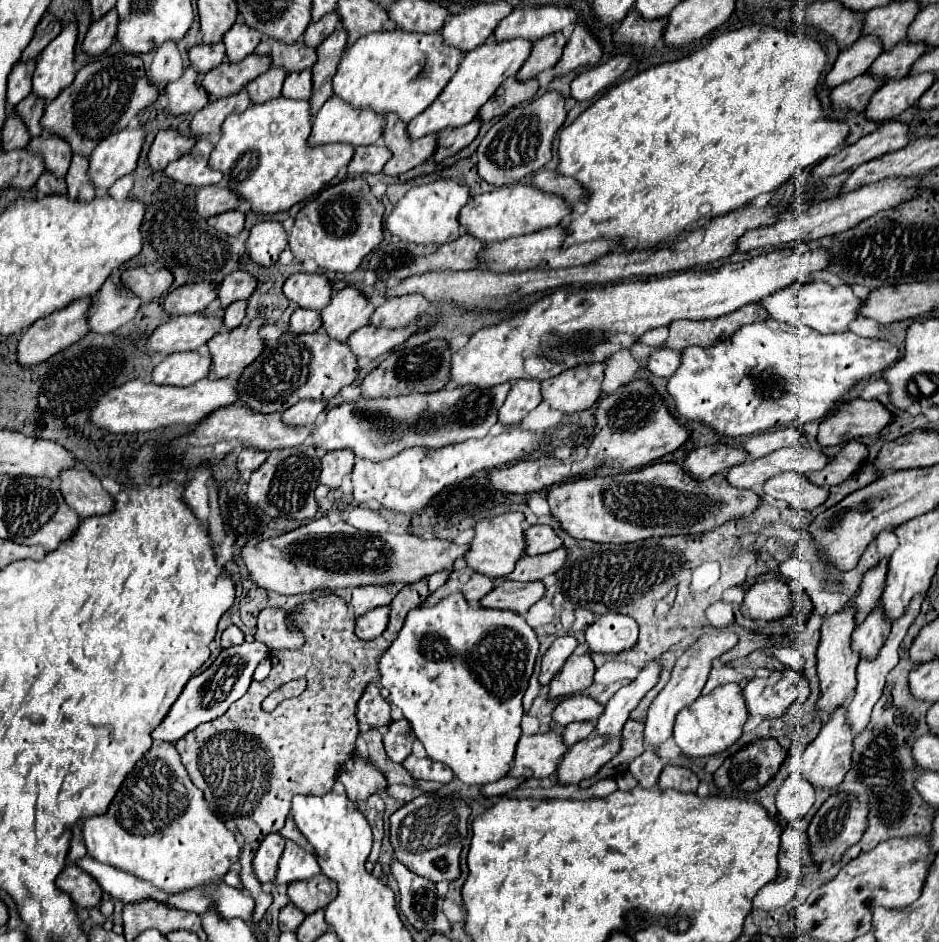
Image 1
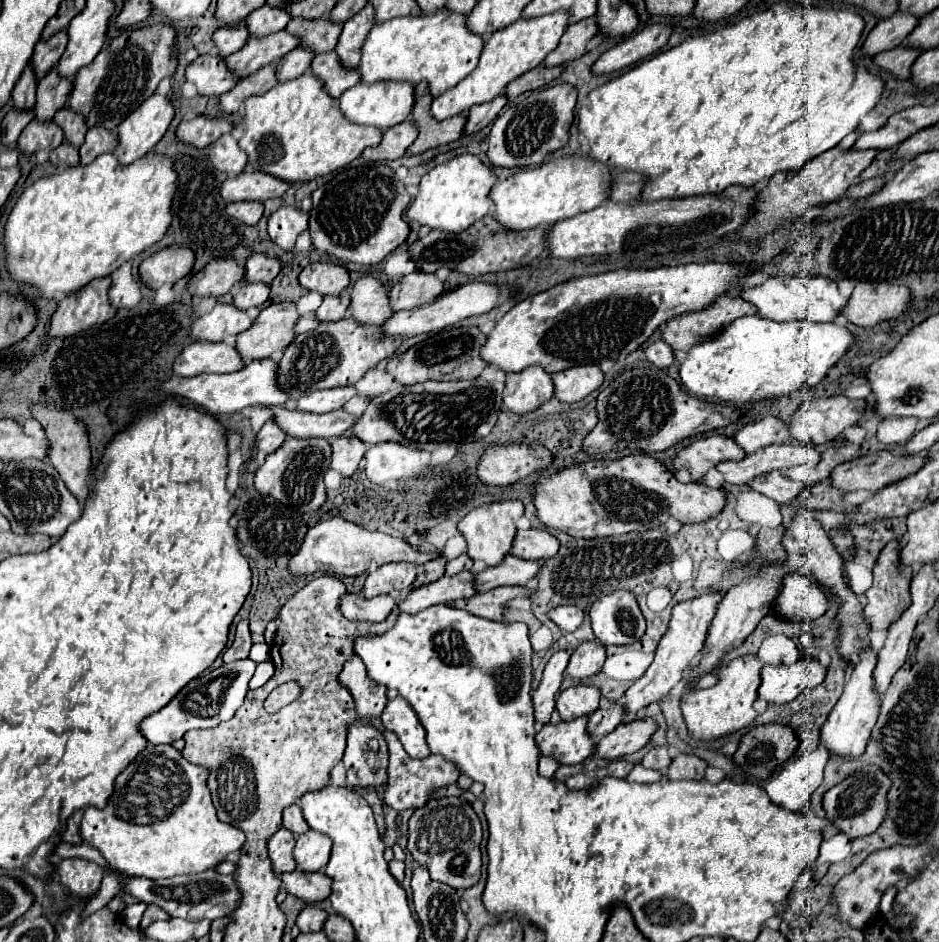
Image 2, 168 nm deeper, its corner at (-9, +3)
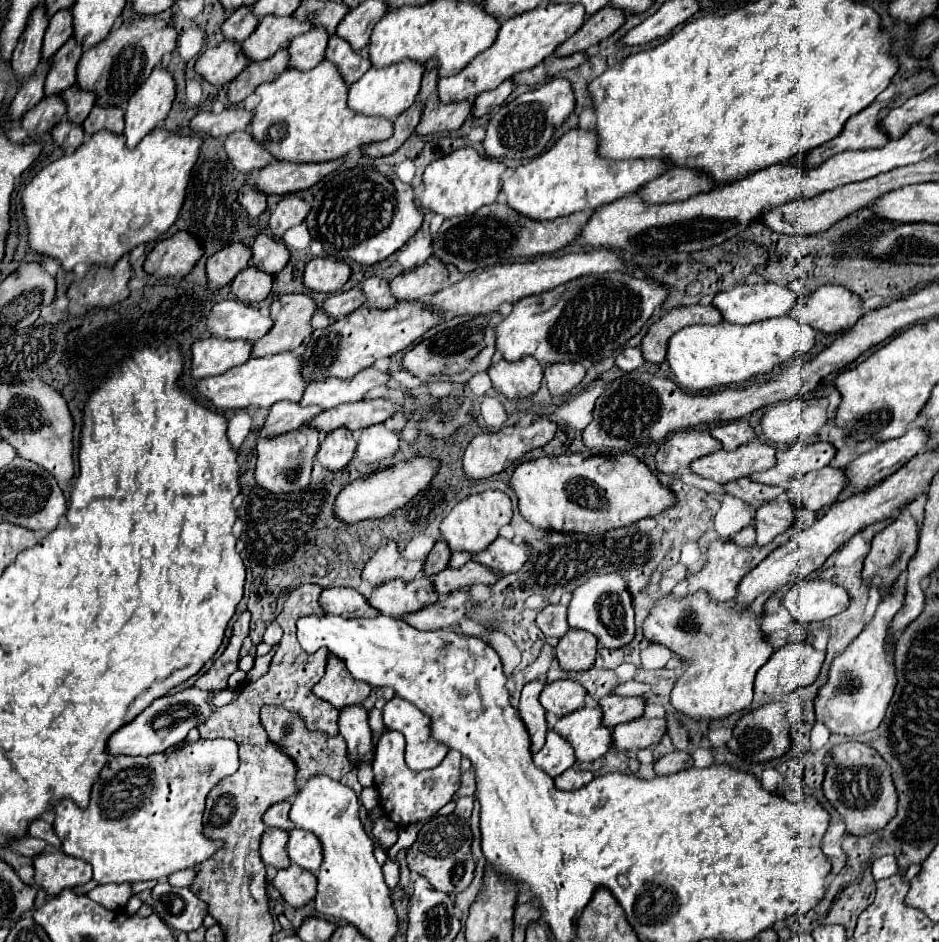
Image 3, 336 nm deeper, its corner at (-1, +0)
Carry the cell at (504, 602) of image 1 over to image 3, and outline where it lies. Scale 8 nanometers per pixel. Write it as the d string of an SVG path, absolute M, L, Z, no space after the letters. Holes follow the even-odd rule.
M454 590L446 596L440 596L436 604L420 608L404 616L404 622L418 630L454 630L458 628L460 620L466 618L466 604L468 594L466 590Z

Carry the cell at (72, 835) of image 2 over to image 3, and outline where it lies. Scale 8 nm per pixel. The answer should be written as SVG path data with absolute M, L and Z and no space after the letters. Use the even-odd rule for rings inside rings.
M44 818L32 820L30 822L30 834L34 838L40 838L40 840L48 842L54 848L60 848L60 840L58 840L58 836L54 836L54 830L52 830L52 818L48 818L48 820L44 820Z

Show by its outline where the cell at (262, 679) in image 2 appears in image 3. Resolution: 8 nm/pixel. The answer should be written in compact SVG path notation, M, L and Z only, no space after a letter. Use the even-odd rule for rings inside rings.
M228 687L216 695L210 702L211 706L214 708L222 707L229 704L238 696L238 687L232 688Z

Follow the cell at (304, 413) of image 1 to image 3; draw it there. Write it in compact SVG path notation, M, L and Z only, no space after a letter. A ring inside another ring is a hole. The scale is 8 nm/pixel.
M370 366L362 372L358 372L354 378L350 380L342 380L342 378L324 378L324 380L316 380L310 382L304 398L302 398L302 406L322 406L324 410L330 410L334 406L340 404L350 404L350 402L358 402L366 396L366 392L370 392L376 386L382 386L390 380L390 374L386 370L378 370L376 366Z

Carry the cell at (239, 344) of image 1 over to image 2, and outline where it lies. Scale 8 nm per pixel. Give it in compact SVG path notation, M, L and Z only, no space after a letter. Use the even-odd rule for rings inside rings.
M272 303L260 311L250 329L236 335L236 351L244 363L268 359L294 339L298 311L294 303Z

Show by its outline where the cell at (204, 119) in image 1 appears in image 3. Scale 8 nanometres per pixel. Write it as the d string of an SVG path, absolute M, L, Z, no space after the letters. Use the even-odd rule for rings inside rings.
M278 50L278 54L274 54L272 58L266 58L262 62L254 62L250 64L240 76L236 76L232 82L230 82L230 88L228 88L228 100L232 104L238 104L242 102L248 94L252 94L262 82L270 82L274 80L278 74L282 74L286 68L288 68L288 62L290 62L290 56L288 56L288 50Z

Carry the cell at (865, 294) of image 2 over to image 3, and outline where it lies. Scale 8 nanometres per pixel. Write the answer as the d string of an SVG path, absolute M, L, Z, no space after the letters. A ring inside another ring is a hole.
M818 286L810 294L802 294L790 316L800 324L808 324L814 330L836 334L854 326L854 322L862 316L858 296L846 292L842 286Z

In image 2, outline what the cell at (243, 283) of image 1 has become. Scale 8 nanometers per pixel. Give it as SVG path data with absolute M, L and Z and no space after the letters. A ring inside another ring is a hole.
M254 253L246 261L246 275L244 281L252 283L272 283L272 279L278 275L280 263L274 257L268 257L264 253Z

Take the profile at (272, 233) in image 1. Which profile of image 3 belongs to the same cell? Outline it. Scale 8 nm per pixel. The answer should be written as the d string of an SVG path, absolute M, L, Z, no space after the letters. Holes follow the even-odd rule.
M296 194L284 196L284 198L278 202L276 210L272 210L272 216L270 216L272 236L274 236L274 238L282 238L282 234L284 234L288 228L304 222L304 218L308 216L308 212L310 212L310 204L308 204L304 198L296 196Z

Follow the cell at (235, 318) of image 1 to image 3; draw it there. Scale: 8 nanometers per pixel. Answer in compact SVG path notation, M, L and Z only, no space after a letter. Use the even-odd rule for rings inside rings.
M250 264L246 270L242 270L234 280L232 280L232 294L238 300L248 300L248 302L260 302L270 294L272 286L272 274L262 272L254 264Z

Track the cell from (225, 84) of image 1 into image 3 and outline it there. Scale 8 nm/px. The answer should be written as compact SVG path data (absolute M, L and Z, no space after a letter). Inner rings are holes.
M264 16L254 34L246 38L242 50L252 62L270 58L282 48L288 48L290 42L308 32L312 24L308 20L298 20L296 16Z

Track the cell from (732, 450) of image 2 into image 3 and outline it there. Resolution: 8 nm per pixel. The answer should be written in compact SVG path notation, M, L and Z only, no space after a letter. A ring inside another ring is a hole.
M706 430L672 432L658 446L654 460L656 460L656 468L660 472L674 474L678 468L688 466L692 460L702 458L714 450L720 450L720 444Z

